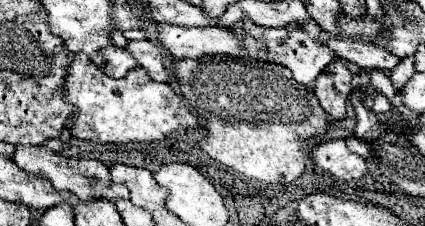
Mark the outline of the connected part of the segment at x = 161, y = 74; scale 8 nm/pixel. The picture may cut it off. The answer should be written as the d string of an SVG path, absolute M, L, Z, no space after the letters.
M132 40L128 42L128 52L132 52L132 56L136 56L138 66L148 68L152 80L156 82L170 82L172 80L172 72L164 66L164 58L160 54L160 48L150 42L150 40Z

